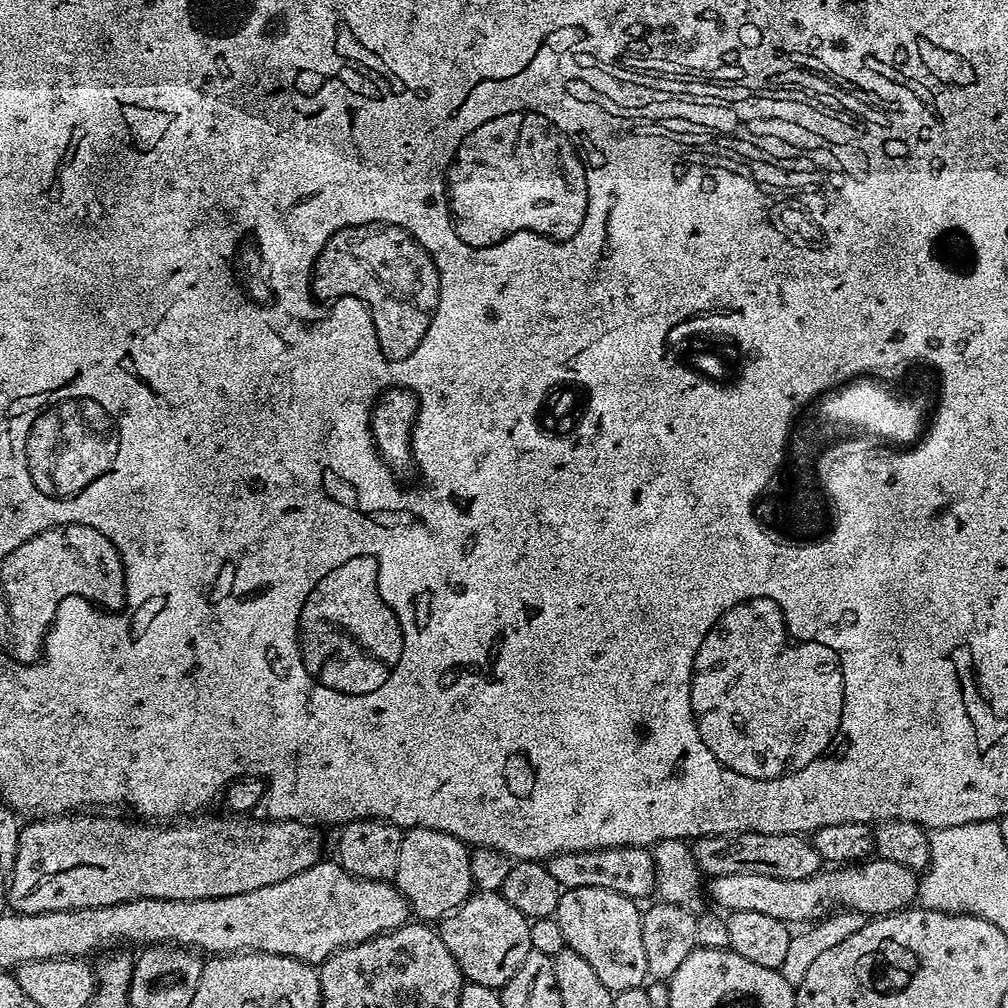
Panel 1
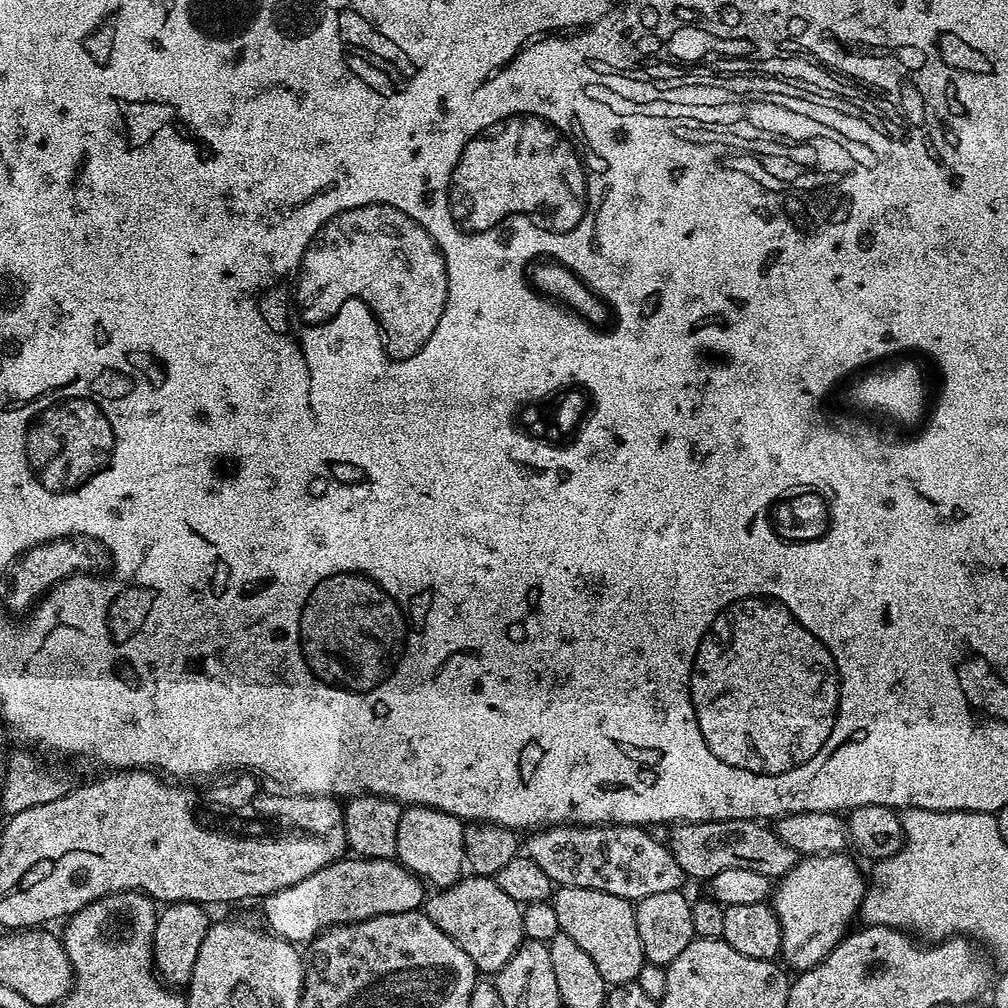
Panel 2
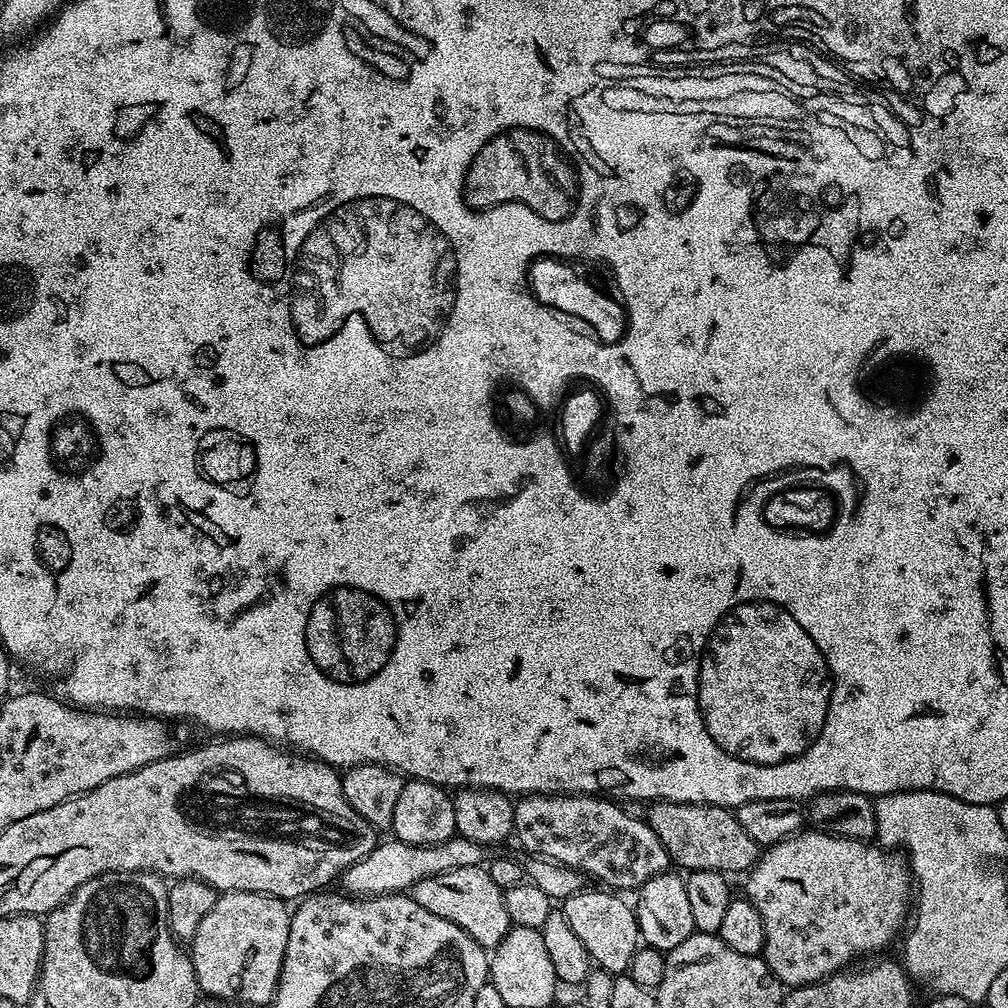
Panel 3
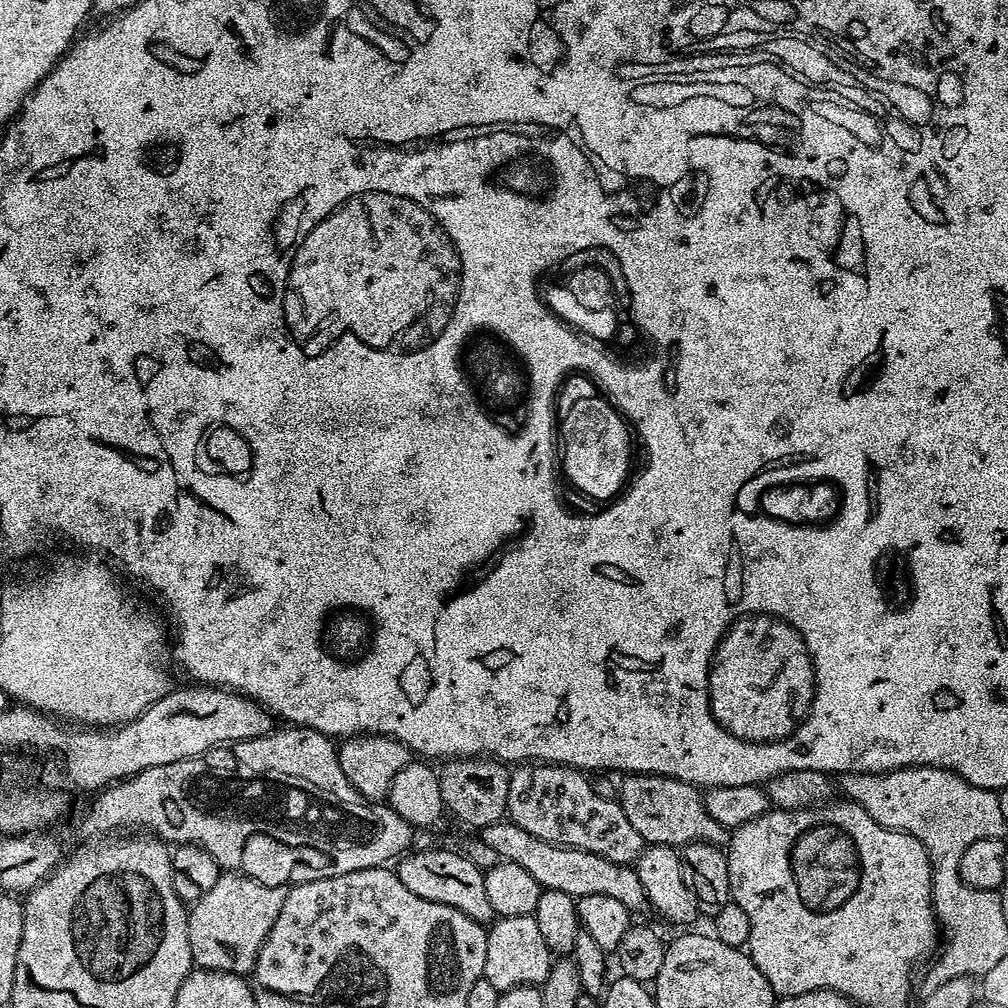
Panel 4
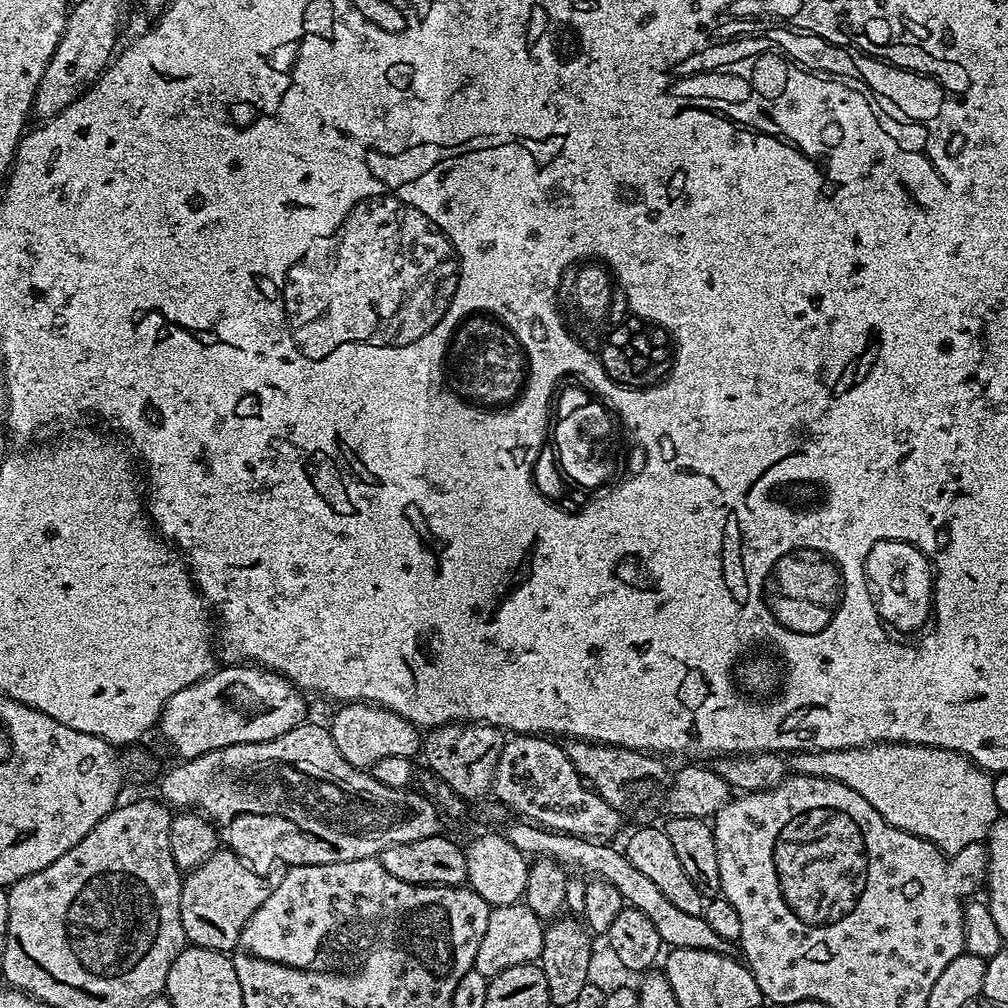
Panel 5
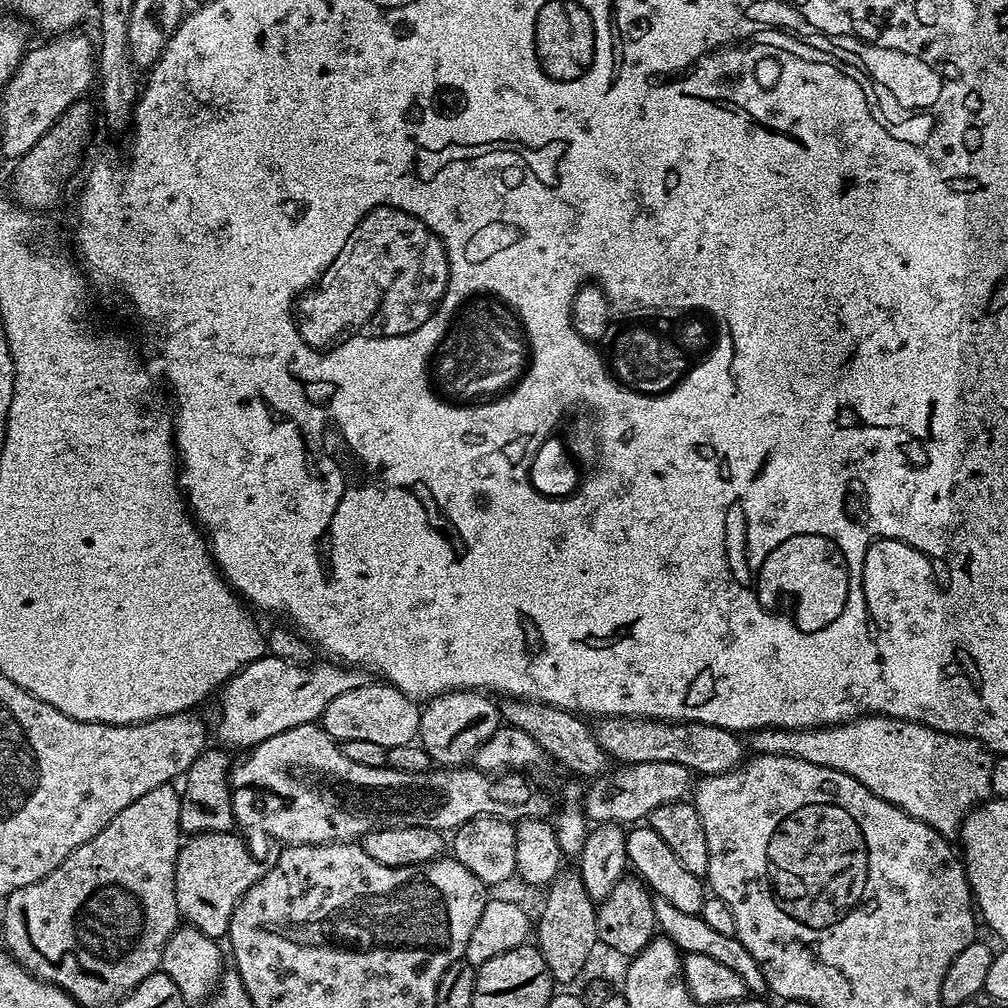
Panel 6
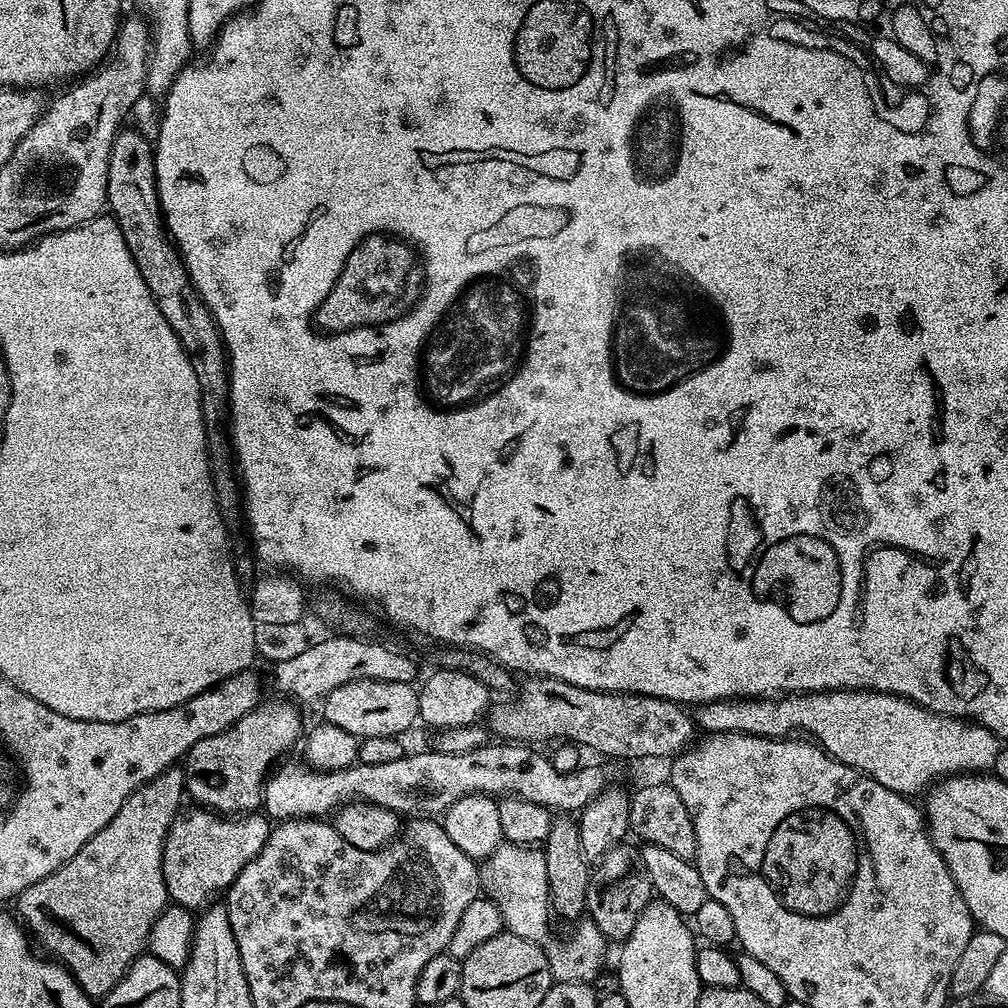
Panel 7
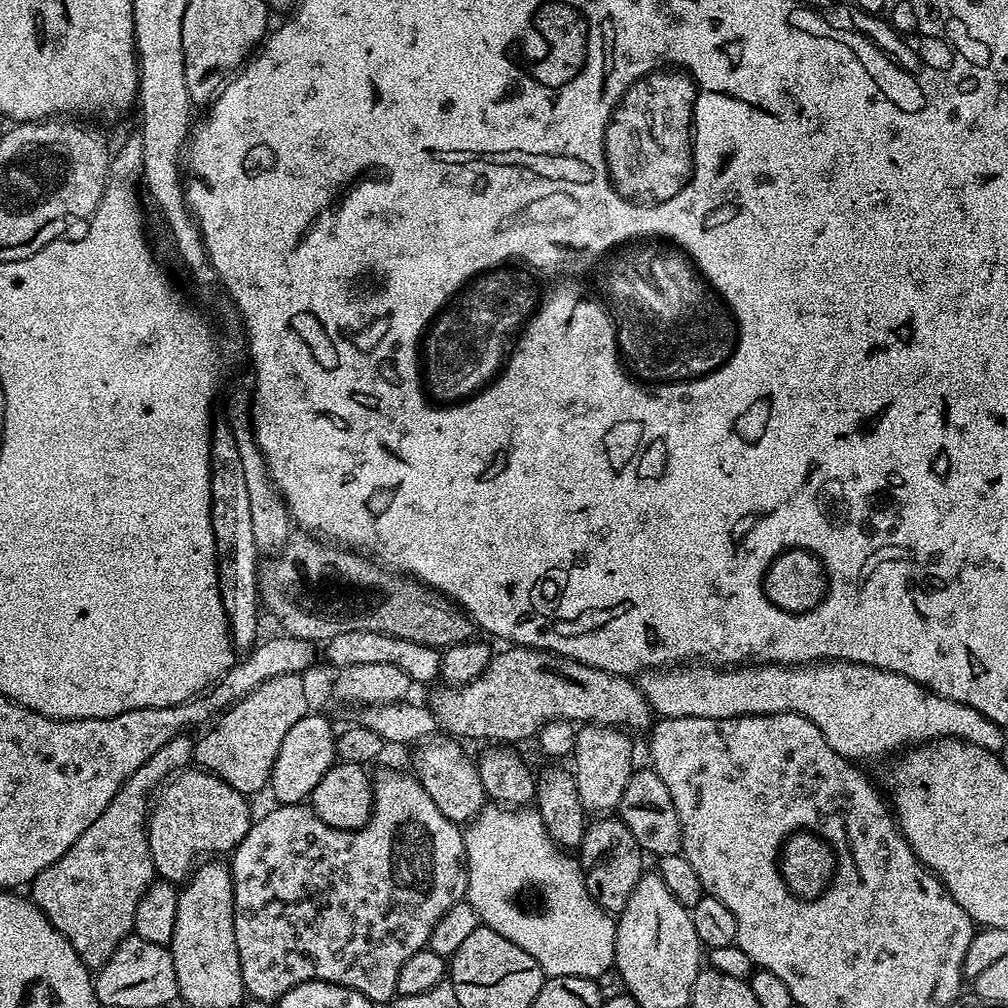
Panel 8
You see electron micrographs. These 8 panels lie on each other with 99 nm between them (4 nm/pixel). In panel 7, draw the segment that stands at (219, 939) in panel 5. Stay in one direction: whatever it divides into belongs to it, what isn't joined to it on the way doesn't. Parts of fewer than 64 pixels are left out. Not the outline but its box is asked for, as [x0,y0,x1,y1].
[162,806,273,910]

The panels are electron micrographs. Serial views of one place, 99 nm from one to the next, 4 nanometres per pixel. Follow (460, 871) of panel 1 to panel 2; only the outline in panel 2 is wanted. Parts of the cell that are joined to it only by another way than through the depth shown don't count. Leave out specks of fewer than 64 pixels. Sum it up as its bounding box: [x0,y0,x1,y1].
[395,804,466,890]

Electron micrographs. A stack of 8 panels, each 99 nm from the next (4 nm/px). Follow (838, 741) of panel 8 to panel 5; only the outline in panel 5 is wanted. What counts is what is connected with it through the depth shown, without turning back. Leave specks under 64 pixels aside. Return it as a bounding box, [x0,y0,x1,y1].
[787,744,1002,857]

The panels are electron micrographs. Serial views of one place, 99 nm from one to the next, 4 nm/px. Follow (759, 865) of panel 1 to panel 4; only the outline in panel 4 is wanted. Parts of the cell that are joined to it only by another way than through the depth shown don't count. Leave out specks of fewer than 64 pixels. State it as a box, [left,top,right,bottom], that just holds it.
[619,774,730,850]

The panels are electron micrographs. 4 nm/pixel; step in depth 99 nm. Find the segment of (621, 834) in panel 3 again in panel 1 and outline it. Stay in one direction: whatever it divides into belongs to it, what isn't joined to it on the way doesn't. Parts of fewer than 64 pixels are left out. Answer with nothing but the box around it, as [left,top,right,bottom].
[546,845,656,900]

